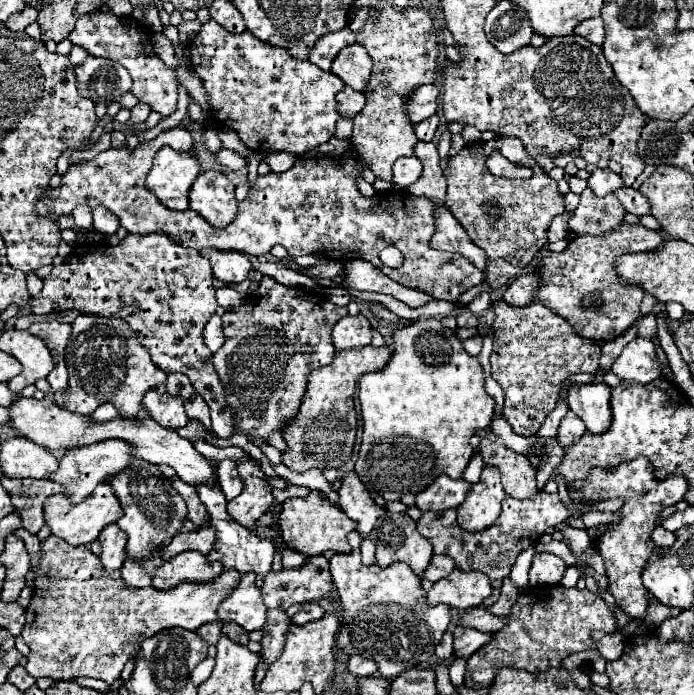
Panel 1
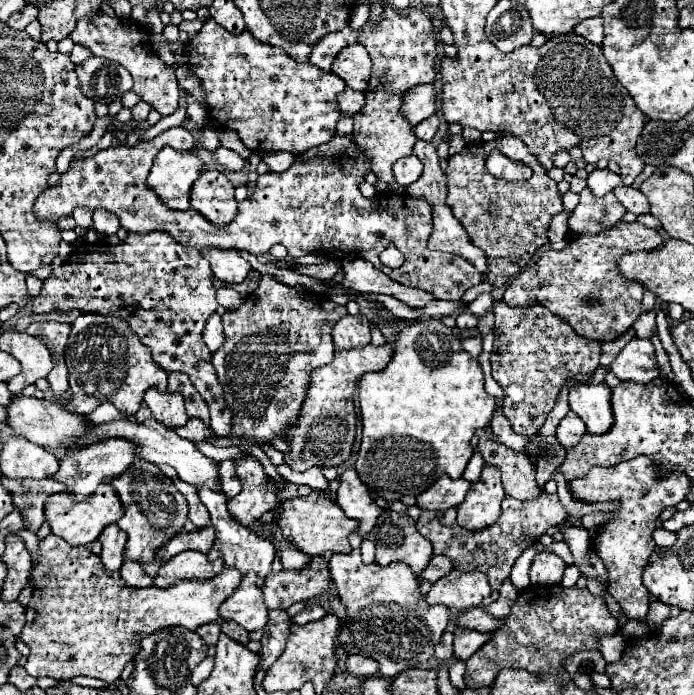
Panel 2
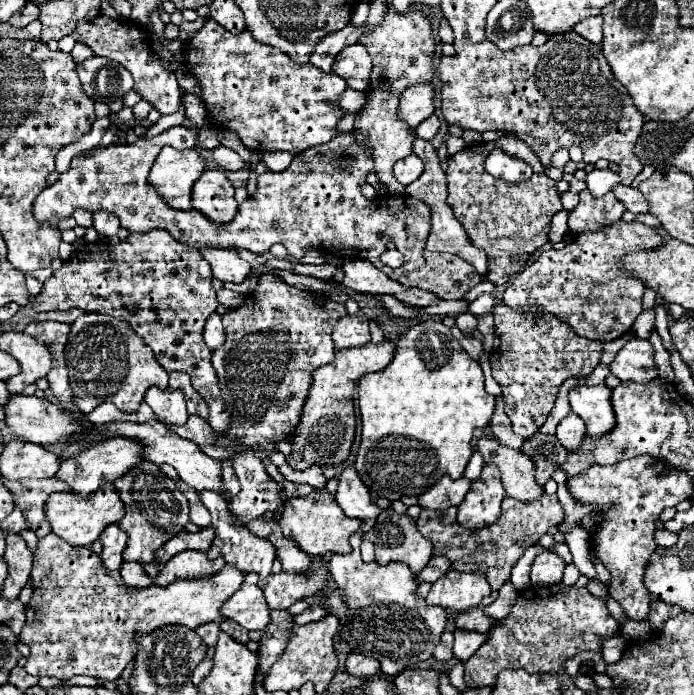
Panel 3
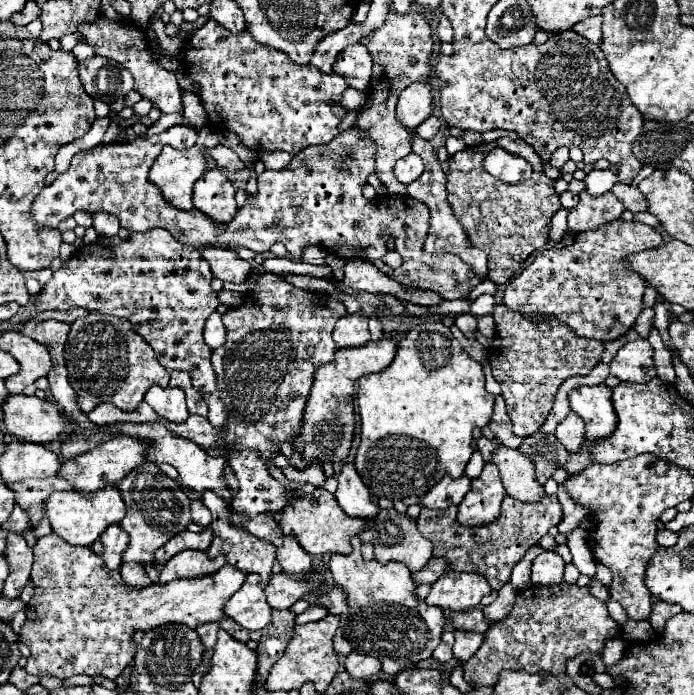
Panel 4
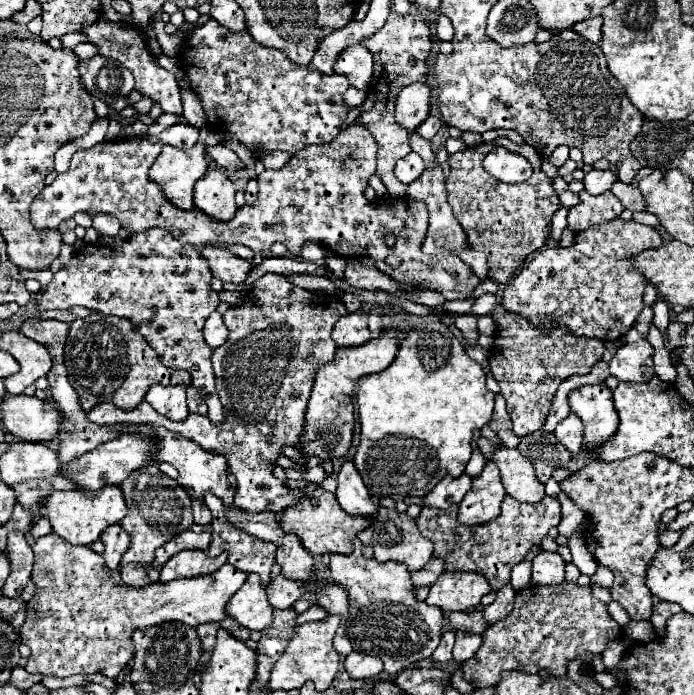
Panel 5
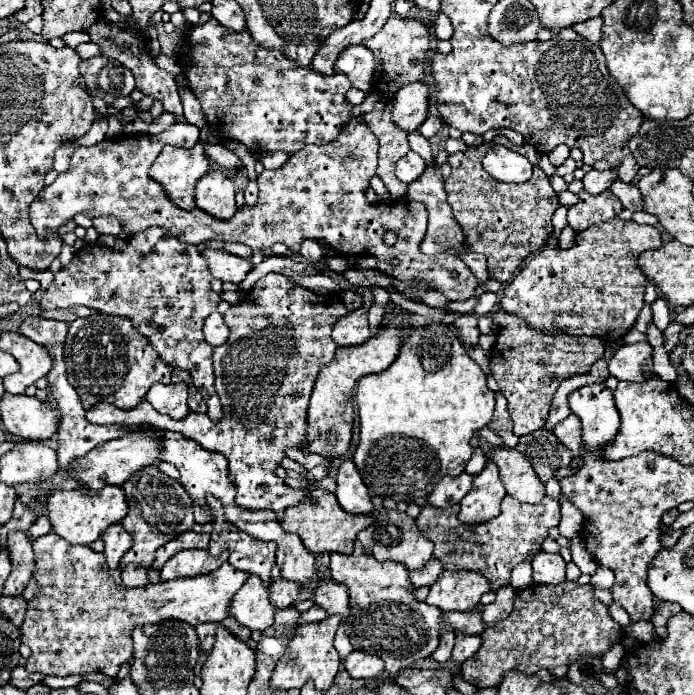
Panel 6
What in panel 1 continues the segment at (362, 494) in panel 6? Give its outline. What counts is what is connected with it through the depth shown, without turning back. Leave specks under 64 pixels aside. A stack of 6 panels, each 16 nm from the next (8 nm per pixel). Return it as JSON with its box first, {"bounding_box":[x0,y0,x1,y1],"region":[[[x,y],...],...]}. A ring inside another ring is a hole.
{"bounding_box":[340,472,386,536],"region":[[[348,472],[340,486],[340,506],[356,522],[356,530],[362,536],[368,536],[376,520],[386,512],[376,506],[374,498],[368,494],[366,486],[358,480],[356,472]]]}

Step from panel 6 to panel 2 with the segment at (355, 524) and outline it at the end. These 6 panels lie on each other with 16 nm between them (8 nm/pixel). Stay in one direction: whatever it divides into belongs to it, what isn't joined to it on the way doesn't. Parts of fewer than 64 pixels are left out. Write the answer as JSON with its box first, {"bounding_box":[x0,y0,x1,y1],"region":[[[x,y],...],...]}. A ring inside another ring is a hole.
{"bounding_box":[278,490,358,556],"region":[[[312,490],[306,498],[290,498],[282,504],[282,512],[278,516],[278,526],[282,528],[284,540],[288,540],[294,548],[308,556],[320,556],[326,550],[350,554],[352,548],[348,544],[348,534],[358,530],[356,520],[350,520],[340,506],[332,504],[324,492]]]}

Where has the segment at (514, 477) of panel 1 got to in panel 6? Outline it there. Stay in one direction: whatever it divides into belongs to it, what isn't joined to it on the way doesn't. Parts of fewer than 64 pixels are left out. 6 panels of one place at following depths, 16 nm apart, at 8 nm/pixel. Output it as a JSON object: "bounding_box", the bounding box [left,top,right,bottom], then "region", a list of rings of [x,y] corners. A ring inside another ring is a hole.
{"bounding_box":[478,440,544,504],"region":[[[480,440],[478,446],[486,454],[486,458],[500,468],[502,484],[512,498],[530,504],[536,504],[544,498],[544,484],[538,480],[532,464],[518,450],[512,448],[494,450],[486,440]]]}

